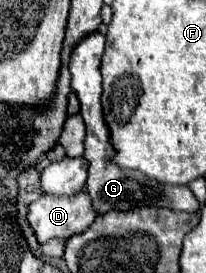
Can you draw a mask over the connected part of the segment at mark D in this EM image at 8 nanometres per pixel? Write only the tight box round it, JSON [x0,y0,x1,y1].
[28,190,96,244]

